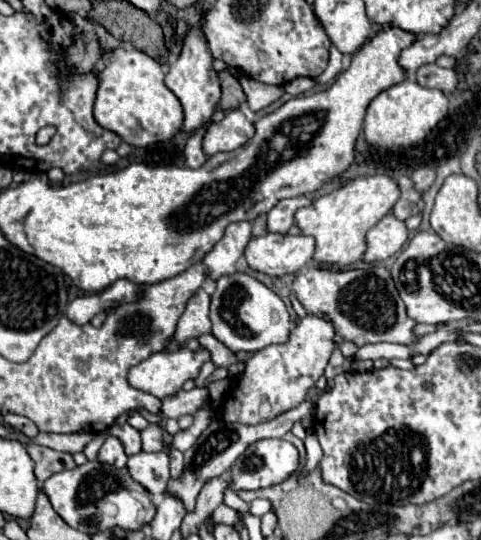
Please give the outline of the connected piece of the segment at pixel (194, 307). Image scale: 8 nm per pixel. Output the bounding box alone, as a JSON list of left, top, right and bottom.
[173,289,211,345]

